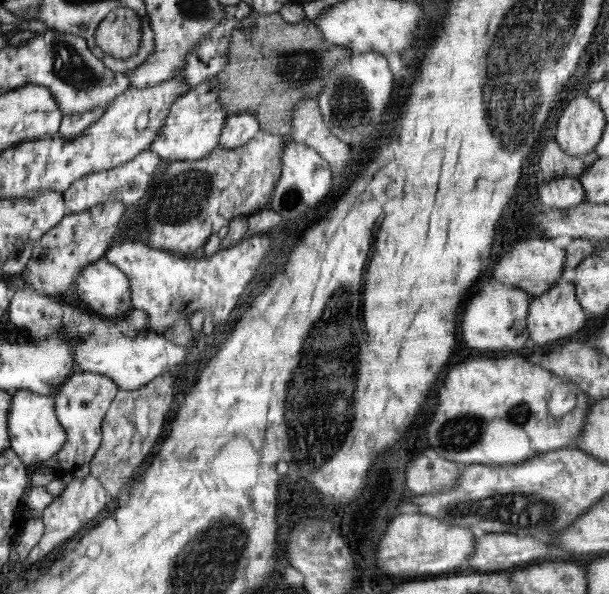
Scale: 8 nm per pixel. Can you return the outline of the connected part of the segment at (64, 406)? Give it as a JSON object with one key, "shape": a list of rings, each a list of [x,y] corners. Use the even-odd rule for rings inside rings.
{"shape":[[[78,371],[69,375],[53,396],[56,401],[57,420],[68,433],[65,446],[51,459],[31,465],[31,470],[35,471],[40,466],[45,468],[48,466],[55,472],[57,479],[60,479],[65,474],[73,474],[82,464],[89,463],[98,452],[100,443],[103,442],[104,416],[108,414],[108,408],[117,394],[119,394],[119,386],[107,375]]]}

